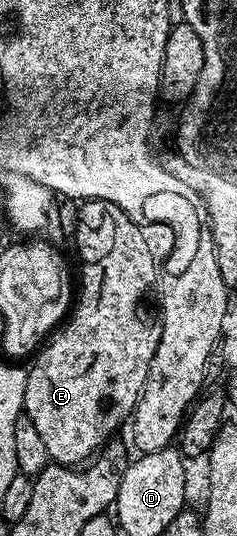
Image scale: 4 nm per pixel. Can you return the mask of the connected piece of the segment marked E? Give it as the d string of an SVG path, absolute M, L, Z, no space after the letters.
M87 199L79 207L82 208L74 227L74 243L82 266L82 288L79 291L77 288L72 314L64 326L37 352L35 363L29 364L22 402L24 414L40 433L49 458L63 465L82 465L93 460L115 438L114 430L133 416L162 332L161 326L145 323L138 312L142 294L156 279L154 255L142 232L145 230L133 223L124 209L112 205L112 201Z

